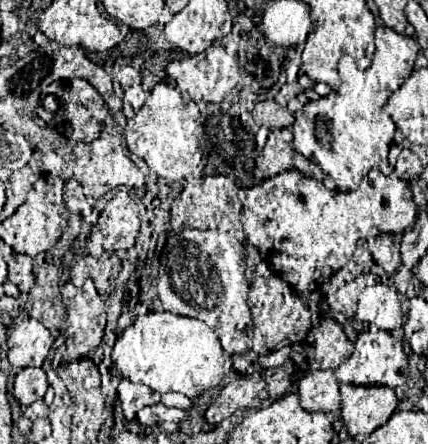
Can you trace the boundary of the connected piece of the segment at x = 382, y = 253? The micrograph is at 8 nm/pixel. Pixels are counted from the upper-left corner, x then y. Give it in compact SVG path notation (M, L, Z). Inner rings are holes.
M371 236L367 240L367 248L373 256L373 260L387 272L393 274L401 266L399 258L399 246L389 236Z

